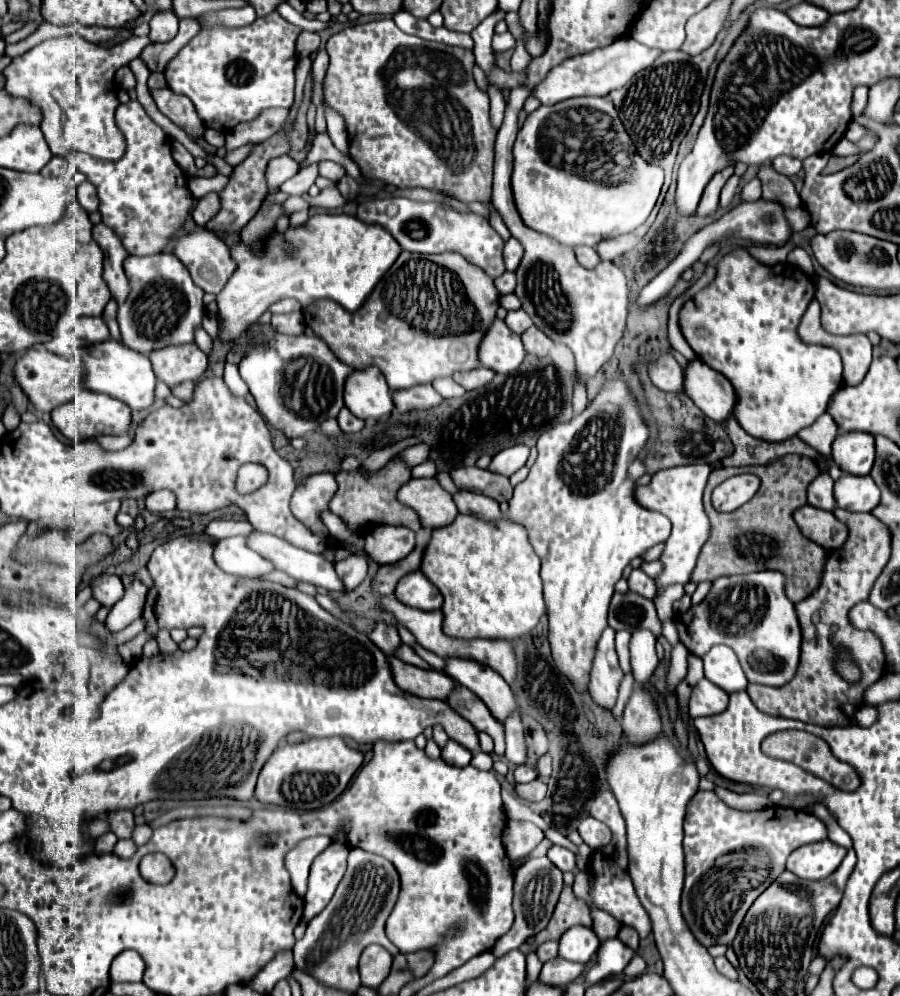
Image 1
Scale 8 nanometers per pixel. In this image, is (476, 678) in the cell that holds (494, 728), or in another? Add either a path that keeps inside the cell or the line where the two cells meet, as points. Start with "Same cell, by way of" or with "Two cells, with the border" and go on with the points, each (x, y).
Two cells, with the border (455, 683), (475, 692), (476, 696), (486, 703), (486, 706), (490, 709), (490, 714), (503, 723)

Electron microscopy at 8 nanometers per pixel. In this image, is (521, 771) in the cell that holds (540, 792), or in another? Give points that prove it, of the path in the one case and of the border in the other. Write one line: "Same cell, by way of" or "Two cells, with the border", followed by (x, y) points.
Two cells, with the border (513, 784), (532, 782), (532, 780), (535, 780), (538, 776)

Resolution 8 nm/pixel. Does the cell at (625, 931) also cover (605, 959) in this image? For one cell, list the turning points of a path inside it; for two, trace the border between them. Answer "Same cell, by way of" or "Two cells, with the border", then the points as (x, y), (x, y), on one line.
Two cells, with the border (617, 937), (624, 944), (626, 944), (626, 946), (629, 946), (632, 950), (637, 951)

